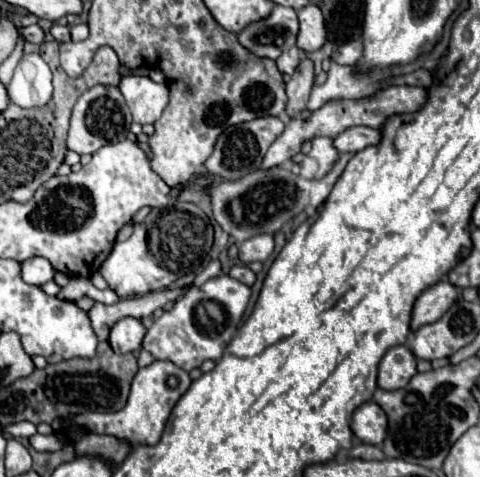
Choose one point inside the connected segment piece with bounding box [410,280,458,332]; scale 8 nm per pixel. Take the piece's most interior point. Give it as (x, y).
(429, 305)

